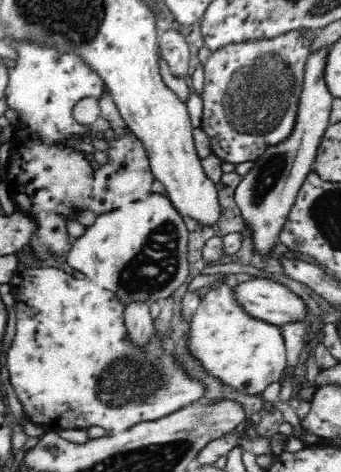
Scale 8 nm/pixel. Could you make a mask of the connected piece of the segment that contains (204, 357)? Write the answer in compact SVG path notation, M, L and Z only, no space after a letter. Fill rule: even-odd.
M221 279L211 282L209 291L203 295L199 307L188 320L186 348L191 357L199 363L207 376L217 379L223 387L239 391L245 395L259 395L262 391L279 381L287 368L286 347L278 325L265 323L245 314L241 306L235 304L233 290Z

